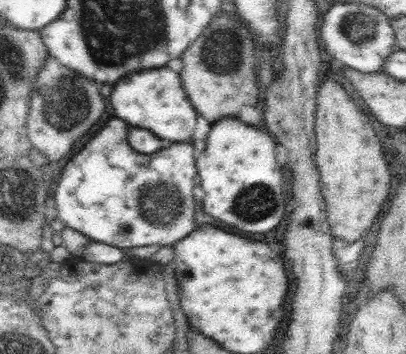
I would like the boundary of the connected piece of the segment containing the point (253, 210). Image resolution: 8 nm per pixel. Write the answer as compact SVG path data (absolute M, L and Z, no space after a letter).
M222 117L220 121L212 124L206 140L204 154L196 156L198 183L203 187L204 211L214 219L238 227L250 233L268 233L278 227L285 214L289 213L290 203L287 197L285 171L278 167L276 161L276 141L264 133L262 129L247 125L240 119Z

